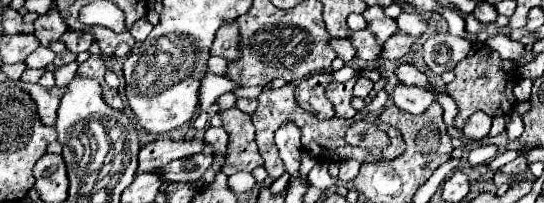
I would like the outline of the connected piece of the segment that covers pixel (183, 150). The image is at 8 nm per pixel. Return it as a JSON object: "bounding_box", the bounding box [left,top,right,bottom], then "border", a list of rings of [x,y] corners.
{"bounding_box":[137,137,205,173],"border":[[[163,137],[163,139],[151,141],[151,143],[141,147],[137,173],[155,171],[157,167],[161,167],[165,163],[171,163],[171,161],[181,159],[181,157],[189,157],[193,153],[199,153],[199,151],[203,151],[203,147],[205,147],[205,143],[201,139],[173,141],[169,137]]]}

